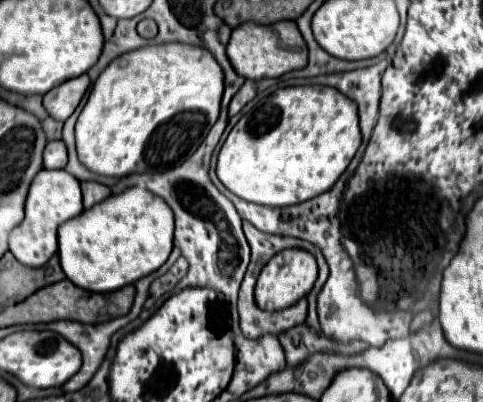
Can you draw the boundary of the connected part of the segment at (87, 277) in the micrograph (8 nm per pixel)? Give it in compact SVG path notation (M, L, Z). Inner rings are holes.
M127 188L59 226L59 260L65 276L89 292L113 292L155 272L173 248L173 212L145 188Z

